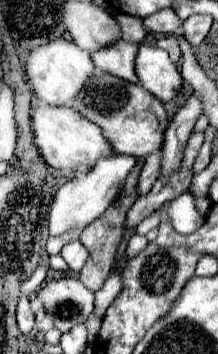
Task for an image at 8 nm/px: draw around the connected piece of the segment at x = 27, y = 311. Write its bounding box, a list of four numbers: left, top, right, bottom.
[17,297,35,335]

